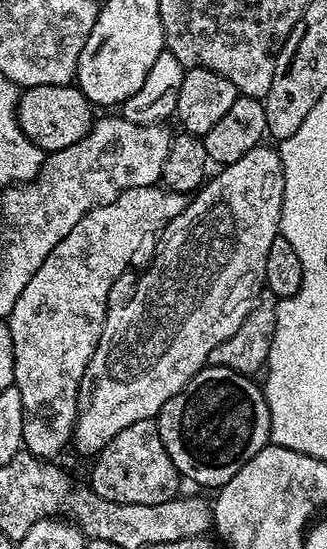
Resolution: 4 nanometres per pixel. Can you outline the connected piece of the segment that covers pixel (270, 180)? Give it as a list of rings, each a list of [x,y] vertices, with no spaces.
[[[267,145],[254,146],[249,152],[245,152],[245,156],[241,156],[241,160],[222,167],[216,178],[215,175],[208,177],[198,193],[188,201],[181,216],[174,218],[158,235],[159,247],[156,248],[155,255],[152,256],[151,263],[147,266],[147,271],[136,280],[132,290],[132,275],[130,273],[123,274],[113,284],[107,301],[107,319],[103,325],[101,340],[85,368],[85,376],[81,376],[81,384],[79,385],[80,407],[79,416],[75,419],[73,446],[76,446],[81,453],[94,456],[105,448],[105,444],[109,444],[109,440],[113,440],[113,436],[117,436],[117,432],[129,428],[129,424],[137,424],[137,420],[158,419],[163,405],[173,396],[177,396],[177,392],[181,392],[181,388],[185,388],[185,384],[189,384],[191,377],[207,365],[209,352],[213,352],[213,348],[217,348],[217,344],[229,340],[229,336],[233,336],[233,332],[237,332],[237,328],[241,328],[241,320],[245,320],[245,316],[249,316],[249,312],[255,307],[259,300],[259,294],[265,288],[265,260],[269,257],[269,247],[273,245],[275,238],[280,237],[281,200],[285,192],[283,165],[279,159],[279,151],[274,145]]]

